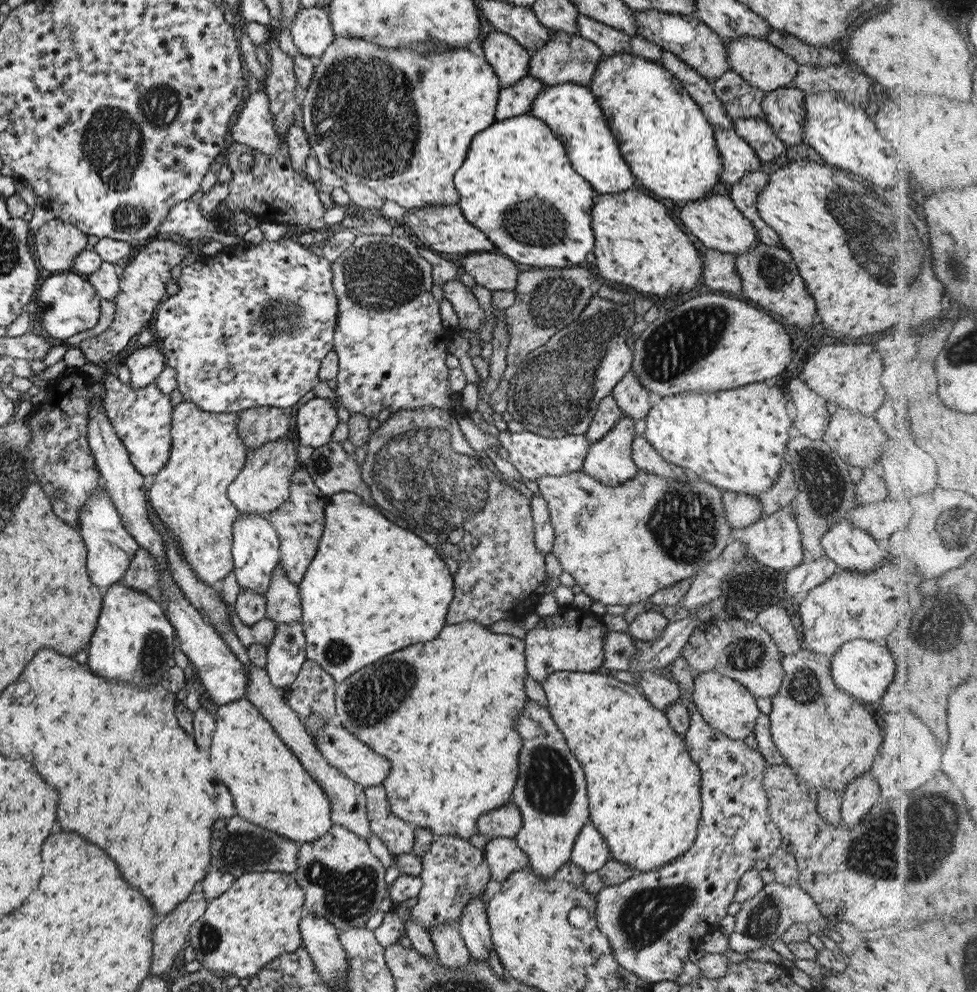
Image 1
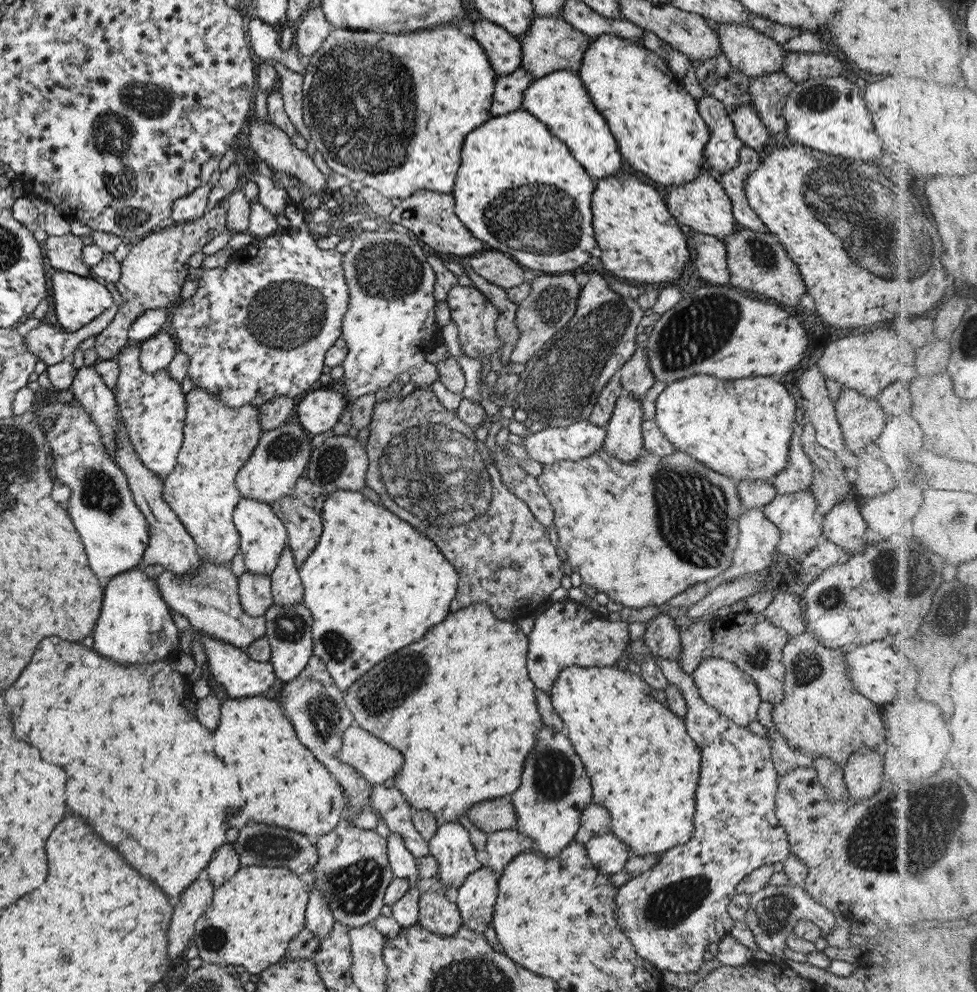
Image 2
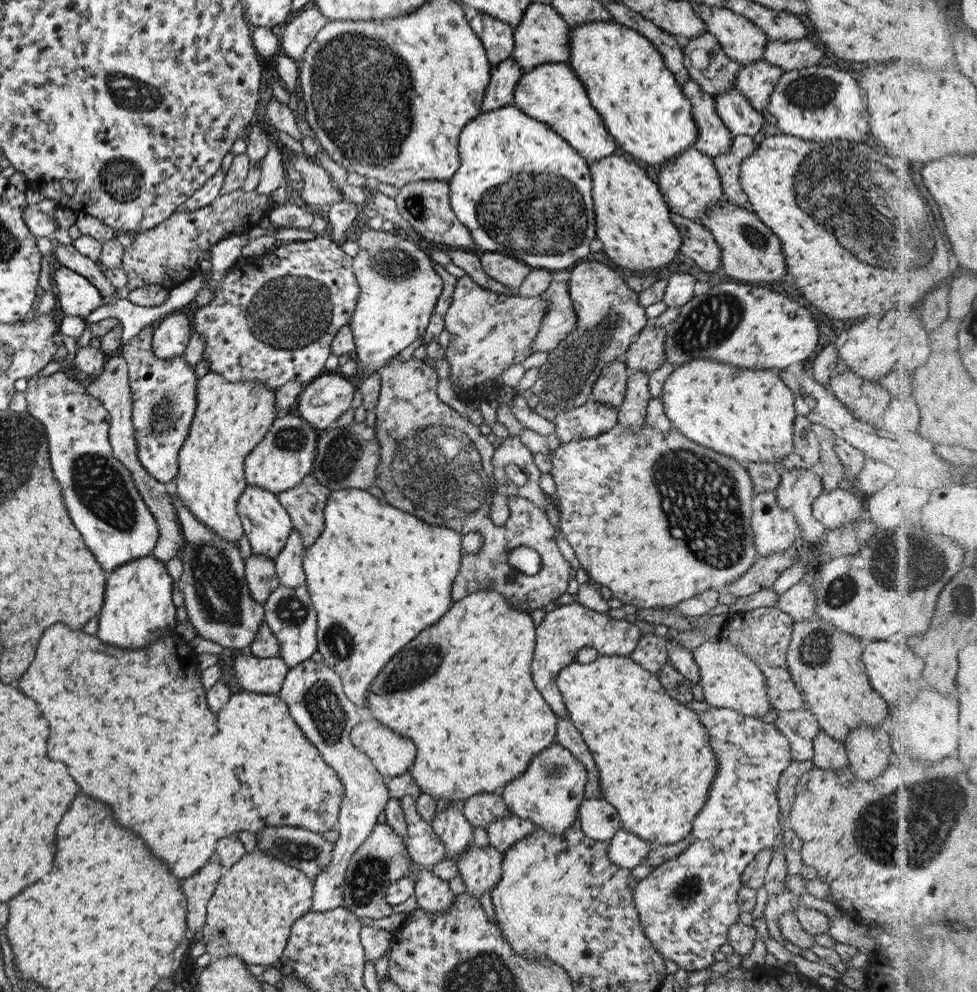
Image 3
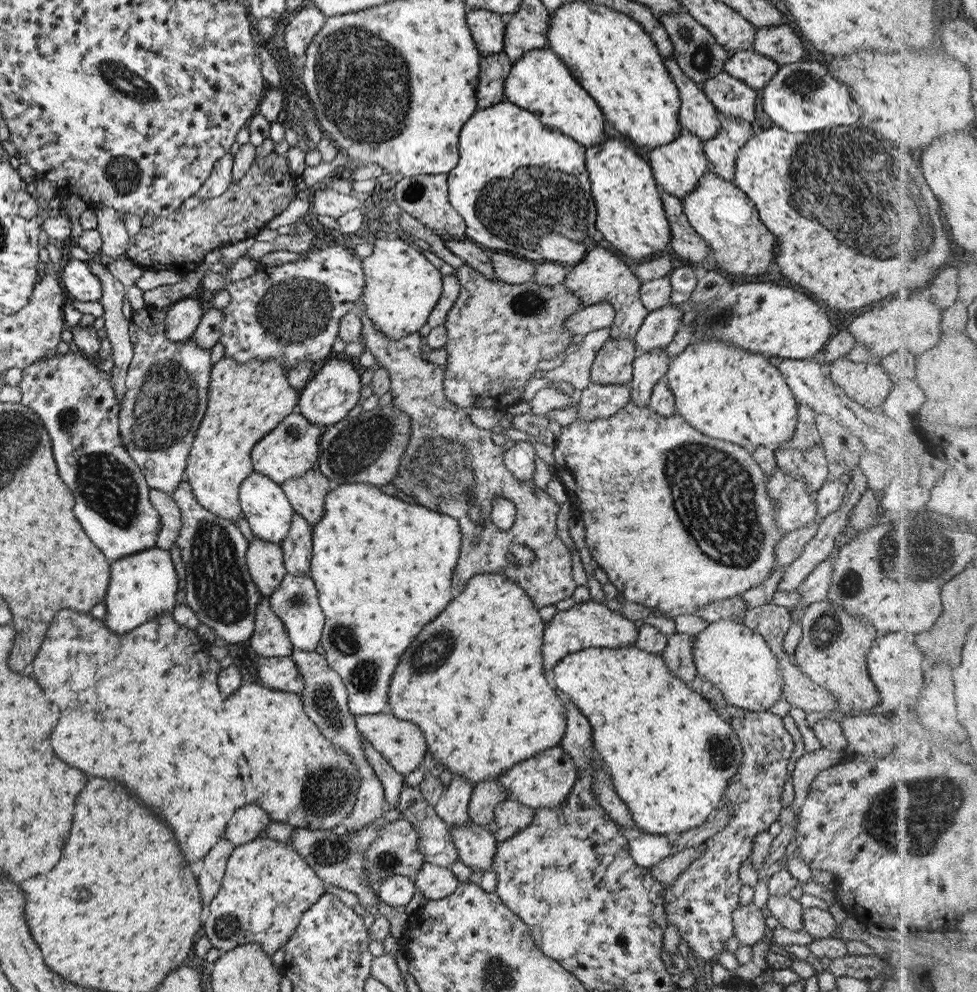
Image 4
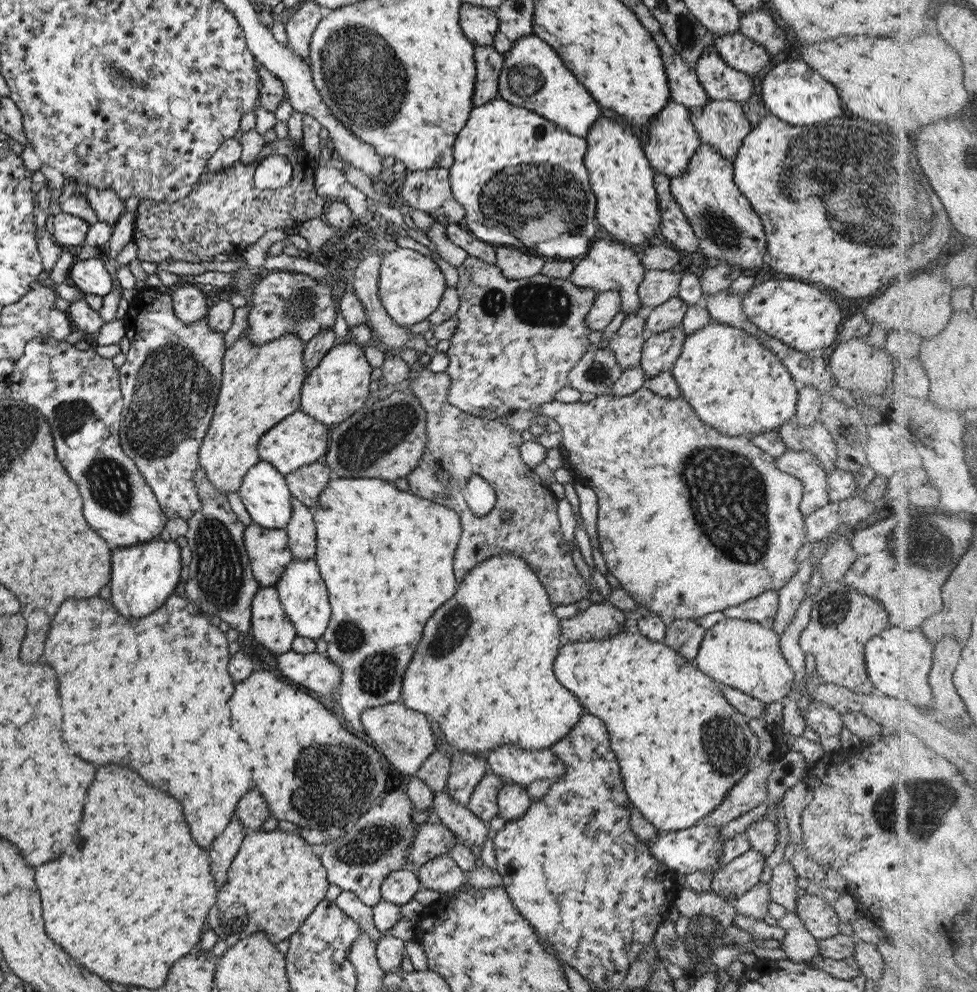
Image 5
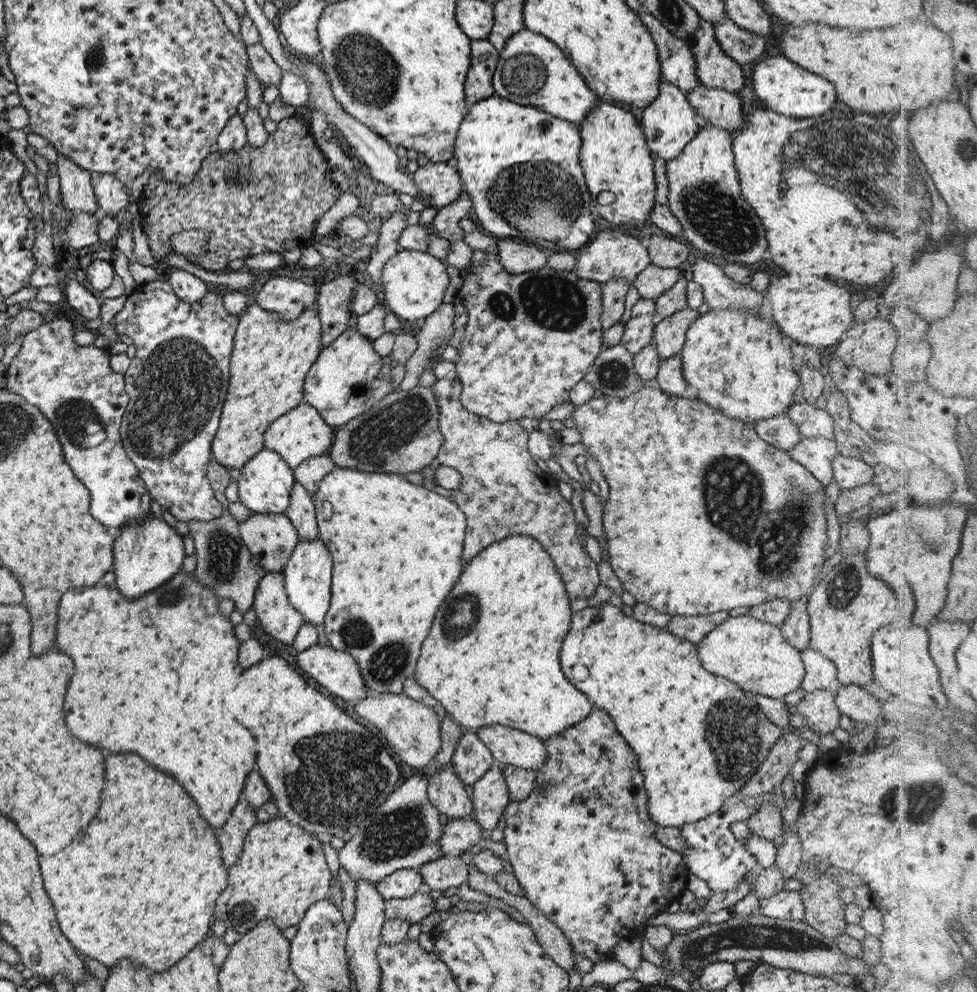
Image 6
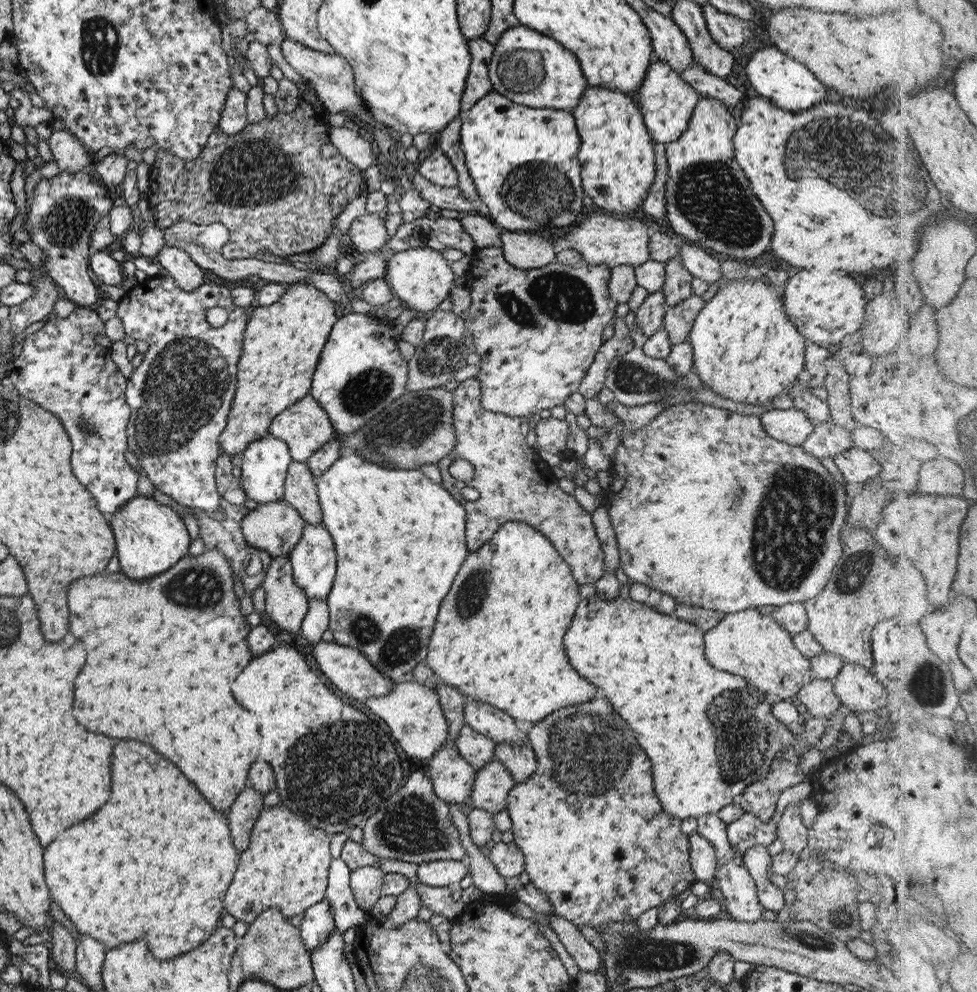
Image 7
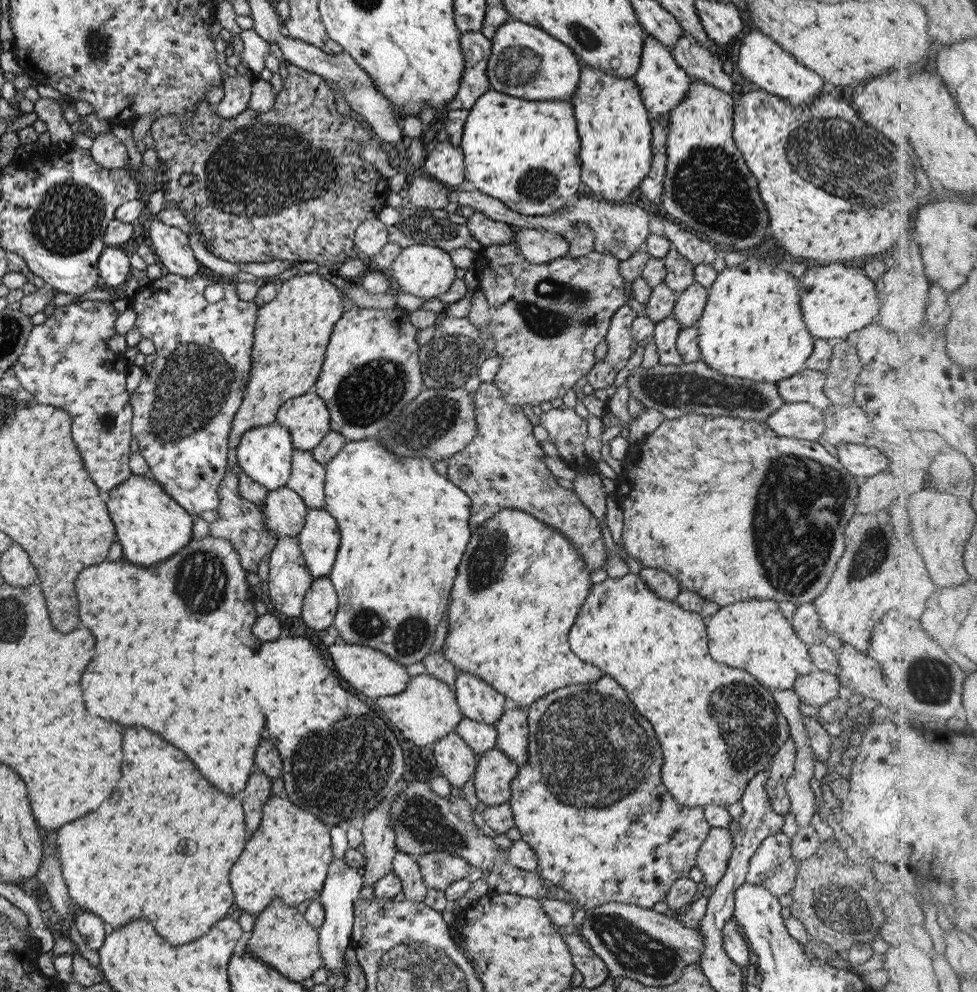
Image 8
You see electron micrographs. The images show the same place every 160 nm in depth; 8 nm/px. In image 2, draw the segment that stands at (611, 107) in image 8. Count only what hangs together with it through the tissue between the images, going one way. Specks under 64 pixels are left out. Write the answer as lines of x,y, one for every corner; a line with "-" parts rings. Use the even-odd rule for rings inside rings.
617,171
615,174
607,175
593,180
594,189
591,194
590,210
592,214
593,234
595,242
601,251
601,264
615,276
635,282
648,282
658,287
668,286
673,280
677,280
682,272
683,266
689,259
687,242
678,223
669,215
666,204
659,189
647,186
637,178
637,173

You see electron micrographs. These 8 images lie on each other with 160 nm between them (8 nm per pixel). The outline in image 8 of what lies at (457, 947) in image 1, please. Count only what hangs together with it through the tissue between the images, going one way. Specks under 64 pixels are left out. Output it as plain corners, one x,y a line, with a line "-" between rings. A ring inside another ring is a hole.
443,851
428,852
415,857
427,890
445,890
452,882
465,878
471,867
460,856

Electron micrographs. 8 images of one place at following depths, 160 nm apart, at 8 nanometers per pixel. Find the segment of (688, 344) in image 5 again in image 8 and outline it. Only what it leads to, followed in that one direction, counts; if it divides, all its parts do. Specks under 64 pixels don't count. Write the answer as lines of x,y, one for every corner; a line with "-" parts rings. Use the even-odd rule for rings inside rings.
751,257
743,264
737,266
725,267
721,272
716,273
715,280
710,284
706,296
706,303
703,307
702,313
695,324
697,328
697,340
700,350
700,357
708,364
709,367
714,368
725,376
736,376
742,379
749,379
750,381
765,381
776,383
778,380
793,376
799,370
805,368
804,362
811,354
813,348
814,337
807,332
803,320
801,320
800,298
798,295
798,288
800,287
799,278
793,276
792,273
786,270
779,270
776,266
777,262
773,258

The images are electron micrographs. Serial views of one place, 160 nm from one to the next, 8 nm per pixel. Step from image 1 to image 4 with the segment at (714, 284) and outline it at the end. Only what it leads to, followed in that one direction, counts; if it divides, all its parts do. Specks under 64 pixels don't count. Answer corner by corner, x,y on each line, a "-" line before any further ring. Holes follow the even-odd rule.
660,192
661,203
670,229
669,246
682,259
699,263
711,252
708,244
688,224
682,203
667,192

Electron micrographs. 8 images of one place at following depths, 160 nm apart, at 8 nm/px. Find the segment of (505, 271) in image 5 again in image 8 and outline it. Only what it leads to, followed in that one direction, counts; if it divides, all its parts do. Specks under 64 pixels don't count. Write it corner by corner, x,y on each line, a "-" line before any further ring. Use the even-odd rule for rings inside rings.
520,228
515,232
513,243
519,256
529,264
547,264
566,257
569,249
567,238
541,229

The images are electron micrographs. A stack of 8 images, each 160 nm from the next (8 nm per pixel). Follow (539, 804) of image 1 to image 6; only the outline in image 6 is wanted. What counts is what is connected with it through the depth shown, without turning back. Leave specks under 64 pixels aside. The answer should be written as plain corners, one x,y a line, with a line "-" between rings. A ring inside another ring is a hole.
497,723
490,725
485,728
481,726
476,736
489,750
494,765
500,768
509,765
533,772
538,770
546,759
545,748
540,740
515,728
505,728

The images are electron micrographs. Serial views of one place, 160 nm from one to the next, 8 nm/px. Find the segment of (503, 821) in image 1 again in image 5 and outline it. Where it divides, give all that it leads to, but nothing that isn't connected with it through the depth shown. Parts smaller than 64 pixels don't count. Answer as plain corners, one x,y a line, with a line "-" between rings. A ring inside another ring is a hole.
485,772
470,794
467,810
476,818
488,823
497,816
496,798
505,780
491,772

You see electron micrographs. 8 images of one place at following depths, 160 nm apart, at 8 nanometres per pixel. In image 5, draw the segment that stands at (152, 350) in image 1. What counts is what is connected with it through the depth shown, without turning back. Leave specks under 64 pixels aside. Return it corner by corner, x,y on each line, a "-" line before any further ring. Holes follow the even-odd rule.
181,283
170,289
172,307
181,324
191,324
205,316
208,306
200,286

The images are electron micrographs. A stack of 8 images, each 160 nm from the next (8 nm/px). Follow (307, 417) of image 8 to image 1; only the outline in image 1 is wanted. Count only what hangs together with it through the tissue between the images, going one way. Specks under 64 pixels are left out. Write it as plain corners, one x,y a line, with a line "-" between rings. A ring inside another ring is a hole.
283,437
247,451
243,467
226,490
227,498
239,514
264,516
288,499
290,476
300,466
296,460
295,448
291,439

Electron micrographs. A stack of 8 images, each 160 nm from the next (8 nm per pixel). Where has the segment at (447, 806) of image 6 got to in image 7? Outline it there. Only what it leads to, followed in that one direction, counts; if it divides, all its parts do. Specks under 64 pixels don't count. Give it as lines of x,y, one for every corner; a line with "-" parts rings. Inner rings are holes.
443,743
427,761
427,770
433,794
447,806
469,801
475,770
454,744

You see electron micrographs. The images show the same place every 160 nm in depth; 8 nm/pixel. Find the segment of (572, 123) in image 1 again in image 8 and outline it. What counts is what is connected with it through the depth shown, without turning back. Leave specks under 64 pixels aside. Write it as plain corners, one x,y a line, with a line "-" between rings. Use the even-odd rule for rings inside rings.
510,19
496,28
486,62
490,88
525,100
567,100
577,86
581,62
573,51
545,31

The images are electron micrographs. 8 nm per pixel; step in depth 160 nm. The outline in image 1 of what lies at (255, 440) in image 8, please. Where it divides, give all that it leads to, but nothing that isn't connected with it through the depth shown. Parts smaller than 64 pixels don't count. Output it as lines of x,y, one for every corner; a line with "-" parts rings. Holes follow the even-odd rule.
240,513
231,523
231,534
232,570
239,588
263,595
269,586
273,569
279,564
277,531
265,516

